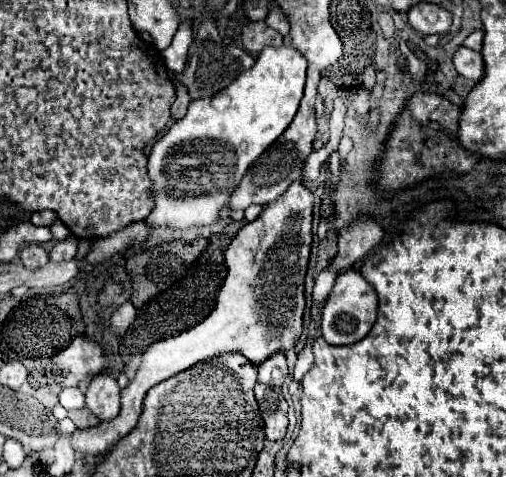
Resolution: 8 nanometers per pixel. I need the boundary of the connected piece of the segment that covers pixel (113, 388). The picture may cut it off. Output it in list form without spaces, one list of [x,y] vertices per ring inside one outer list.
[[[98,374],[92,378],[86,392],[86,406],[100,418],[112,420],[120,412],[120,386],[112,374]]]

